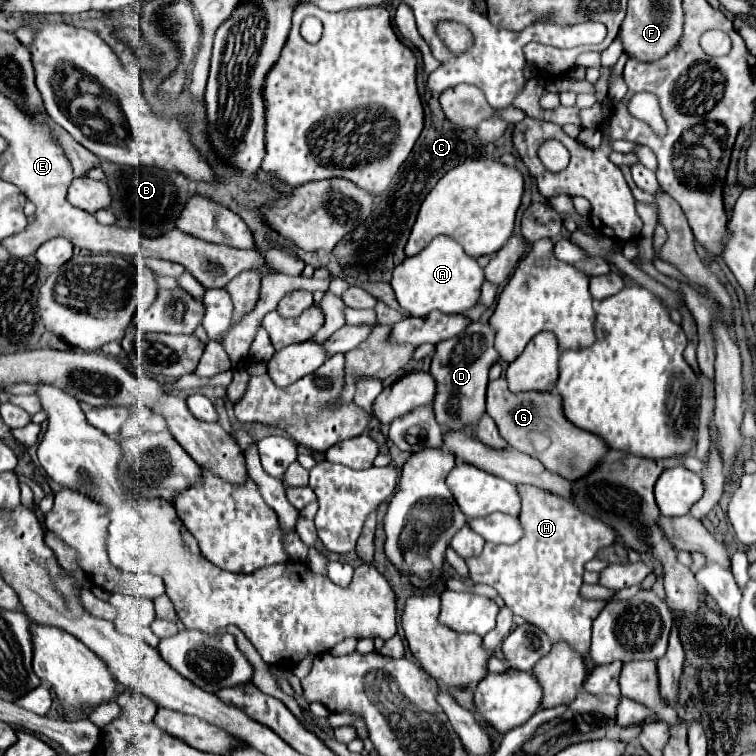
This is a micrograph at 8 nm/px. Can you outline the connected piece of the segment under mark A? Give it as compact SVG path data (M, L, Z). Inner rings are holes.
M451 236L433 238L423 252L405 258L393 270L391 278L399 306L411 316L427 316L433 310L439 310L443 314L463 314L477 304L481 284L483 268L477 264L477 258L469 256L463 246Z

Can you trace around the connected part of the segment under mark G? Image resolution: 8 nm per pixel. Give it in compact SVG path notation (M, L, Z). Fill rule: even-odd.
M497 378L489 382L489 388L487 388L487 412L495 420L499 434L509 446L541 460L541 464L549 472L561 474L569 482L589 476L601 464L603 456L609 452L609 446L605 444L601 436L581 430L565 418L563 400L559 394L551 394L551 392L513 394L507 388L507 380ZM543 432L545 432L545 438L543 438Z

